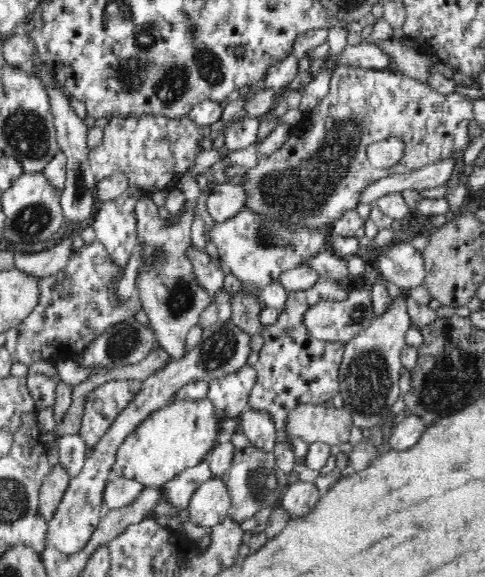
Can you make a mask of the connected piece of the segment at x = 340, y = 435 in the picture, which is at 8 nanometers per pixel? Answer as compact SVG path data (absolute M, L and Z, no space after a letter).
M307 404L290 415L287 434L307 443L323 442L330 446L349 442L354 427L351 413L344 407Z

